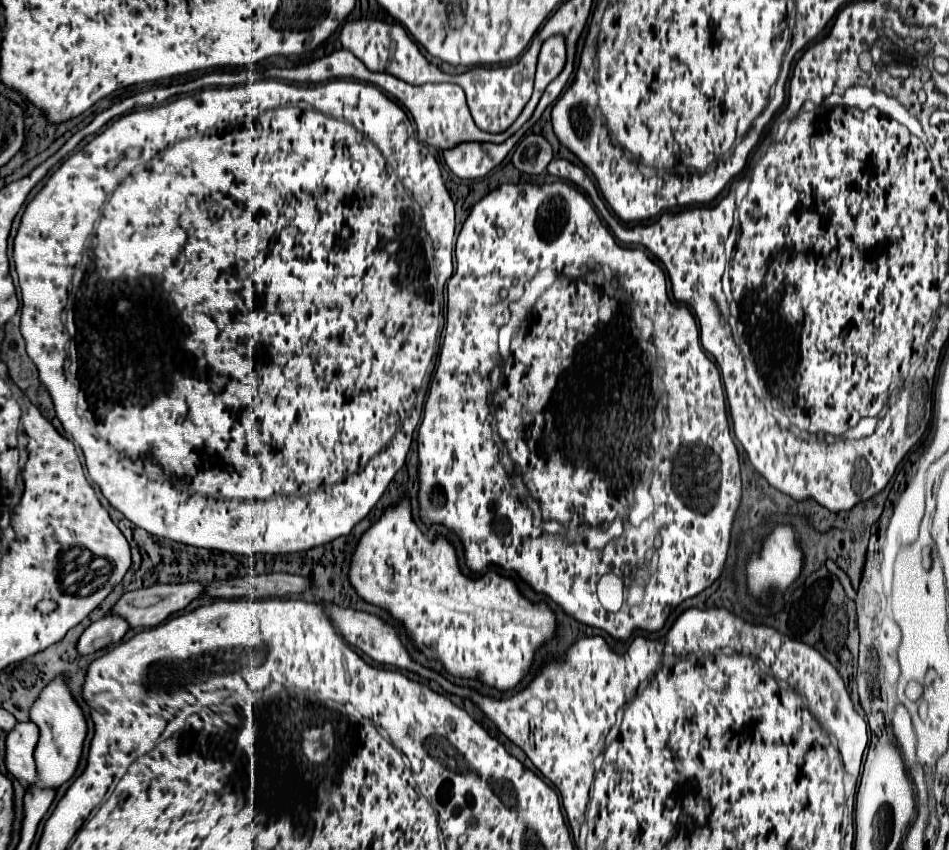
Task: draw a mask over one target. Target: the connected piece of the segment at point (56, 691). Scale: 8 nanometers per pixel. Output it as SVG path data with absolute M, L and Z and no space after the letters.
M57 677L41 691L41 695L37 697L37 701L33 703L33 707L29 711L29 719L39 729L39 741L35 747L37 783L41 789L47 789L47 787L59 789L65 781L69 781L73 777L79 757L81 757L83 741L87 735L85 717L83 717L79 705L73 701L73 697L65 685L65 677Z

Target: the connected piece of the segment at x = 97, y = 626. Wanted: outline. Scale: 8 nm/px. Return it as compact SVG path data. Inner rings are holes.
M103 617L95 623L91 623L83 635L77 641L77 653L79 655L91 655L99 649L105 649L109 645L115 645L121 641L121 637L127 633L129 625L119 617Z

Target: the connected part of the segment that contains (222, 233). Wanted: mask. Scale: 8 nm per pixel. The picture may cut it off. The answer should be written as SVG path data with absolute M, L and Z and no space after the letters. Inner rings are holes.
M335 79L335 81L327 81L327 85L323 83L317 87L295 87L295 85L281 80L259 80L235 87L206 88L201 93L197 91L193 95L169 101L167 105L139 108L130 112L129 115L123 115L117 121L113 121L103 133L93 137L83 149L75 151L47 179L43 189L29 201L29 205L21 217L19 233L13 241L13 261L15 261L17 275L19 275L19 287L21 287L21 297L23 297L20 331L27 343L27 355L33 359L33 363L39 369L39 379L47 387L47 391L53 399L57 419L61 421L63 429L83 449L88 478L96 495L97 493L105 495L107 501L117 511L121 511L129 521L133 521L137 527L145 529L147 533L151 533L155 537L165 537L165 539L179 541L185 545L227 551L227 553L241 553L241 555L295 553L295 551L307 551L317 545L325 545L341 535L349 535L349 531L355 527L355 523L359 523L375 507L375 503L381 499L383 491L387 489L387 485L391 483L395 473L403 467L407 451L413 441L413 434L417 429L417 423L420 423L431 375L435 370L436 353L440 346L444 289L449 277L453 275L455 227L455 203L441 179L441 169L439 169L437 159L427 151L427 145L421 145L417 141L414 125L405 115L405 111L375 85L347 81L347 79L341 79L341 81ZM293 101L307 101L309 105L313 105L313 109L295 107L295 105L291 105ZM247 287L253 287L253 291L255 291L255 295L251 299L245 299ZM71 341L75 341L75 347L73 347L75 361L69 361Z

